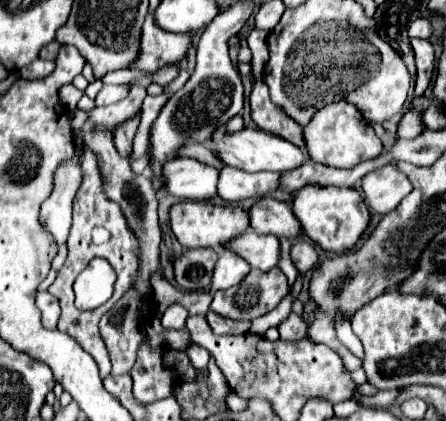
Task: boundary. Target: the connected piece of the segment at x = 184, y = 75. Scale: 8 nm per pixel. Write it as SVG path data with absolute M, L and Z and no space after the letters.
M187 69L180 70L178 77L174 79L172 83L168 84L164 88L164 92L170 92L170 93L177 92L179 89L181 89L186 84L190 75L191 74Z

